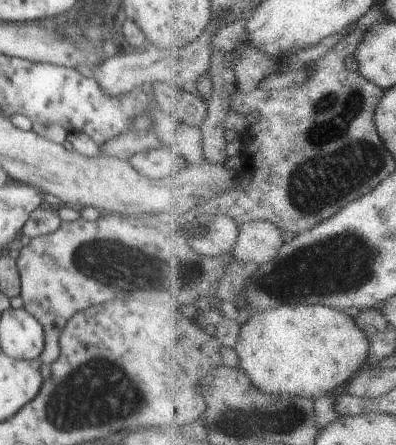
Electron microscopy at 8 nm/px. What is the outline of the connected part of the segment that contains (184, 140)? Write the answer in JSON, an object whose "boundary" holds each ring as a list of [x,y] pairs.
{"boundary":[[[176,122],[173,124],[179,134],[178,150],[187,160],[188,165],[202,165],[207,163],[206,151],[204,151],[204,132],[201,125],[193,126],[189,123]]]}

